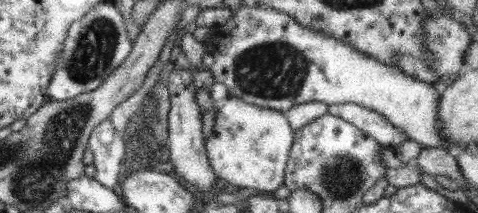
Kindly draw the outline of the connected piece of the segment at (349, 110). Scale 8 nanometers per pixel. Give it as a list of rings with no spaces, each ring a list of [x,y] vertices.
[[[332,103],[328,105],[327,113],[359,128],[381,146],[395,148],[401,141],[408,140],[388,119],[355,103]]]

